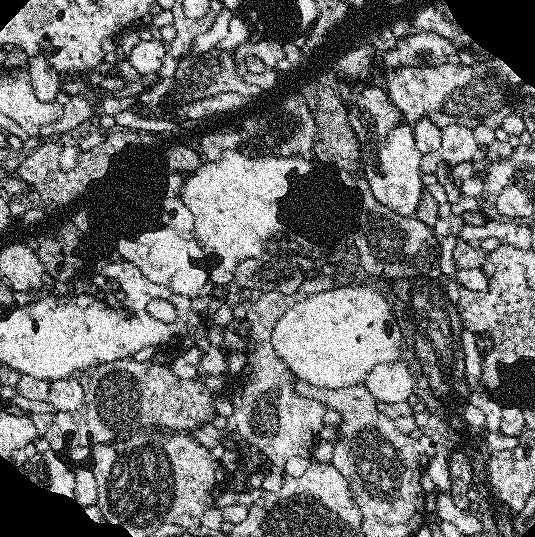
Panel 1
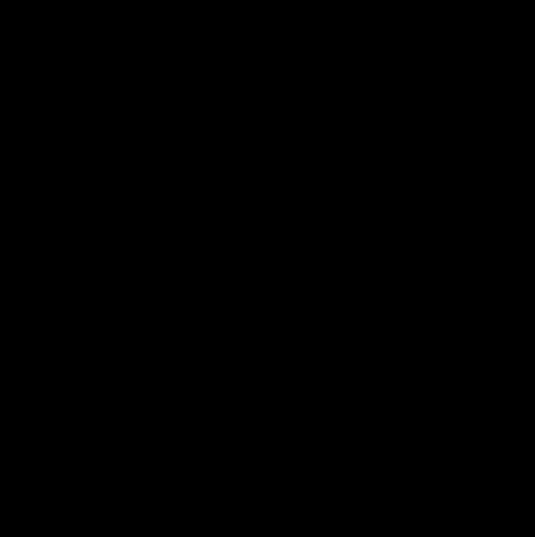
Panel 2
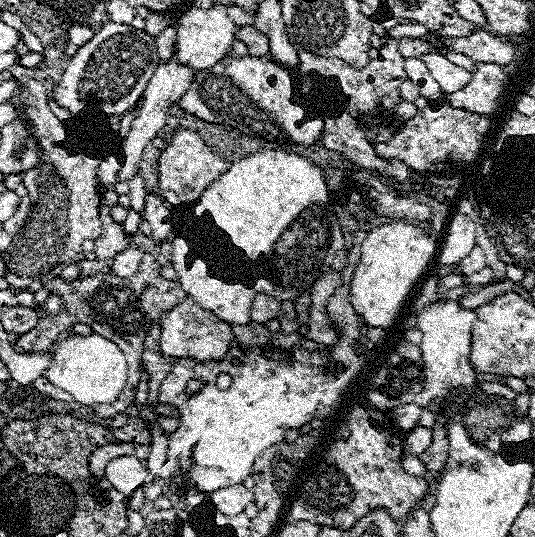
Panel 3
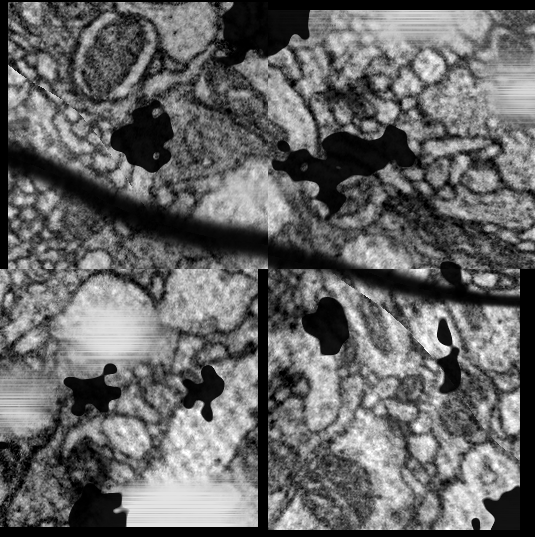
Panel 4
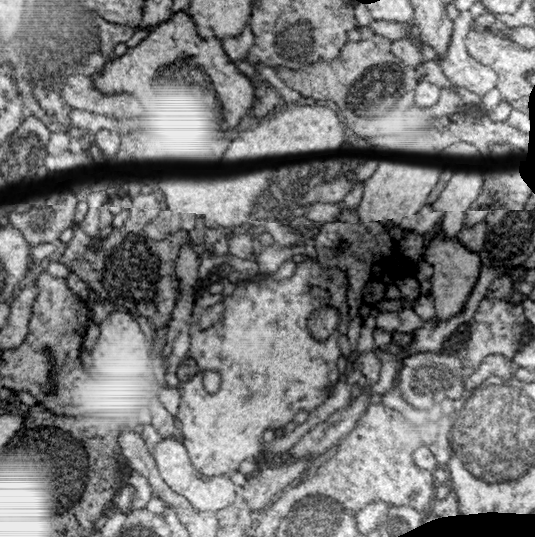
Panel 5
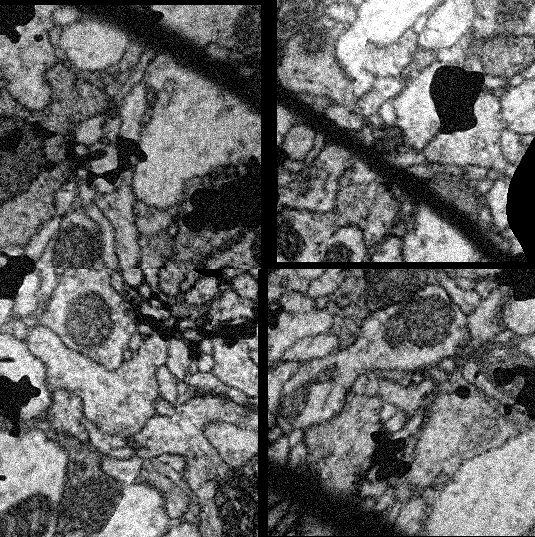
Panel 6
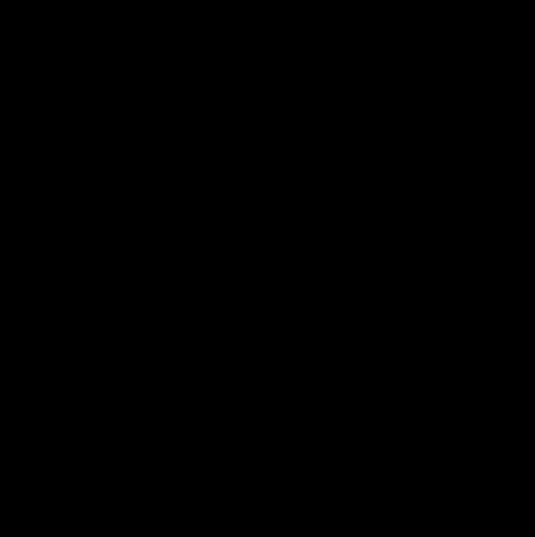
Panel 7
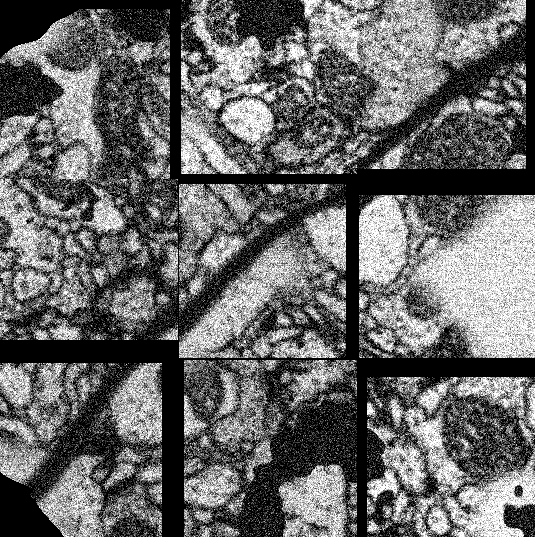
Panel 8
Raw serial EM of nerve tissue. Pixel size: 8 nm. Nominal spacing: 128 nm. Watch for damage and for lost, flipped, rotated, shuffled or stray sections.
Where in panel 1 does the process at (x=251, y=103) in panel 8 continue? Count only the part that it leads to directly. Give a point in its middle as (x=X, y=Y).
(x=390, y=160)

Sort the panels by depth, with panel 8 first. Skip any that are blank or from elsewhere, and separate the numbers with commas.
8, 1, 4, 3, 6, 5

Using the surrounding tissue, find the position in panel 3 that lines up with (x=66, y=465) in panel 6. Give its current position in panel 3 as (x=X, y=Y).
(x=334, y=160)

